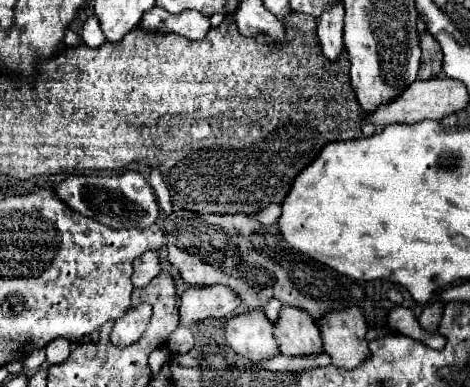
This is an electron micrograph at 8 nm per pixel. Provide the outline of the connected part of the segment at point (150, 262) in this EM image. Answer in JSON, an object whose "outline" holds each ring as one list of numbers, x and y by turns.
{"outline":[[145,251,141,257,137,257,133,261,133,281,151,281,151,277,155,277,161,271,159,265,159,255,157,251]]}

